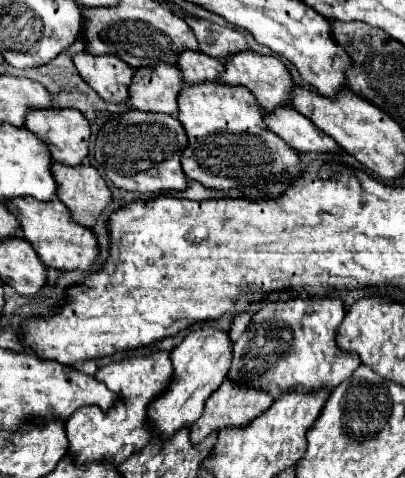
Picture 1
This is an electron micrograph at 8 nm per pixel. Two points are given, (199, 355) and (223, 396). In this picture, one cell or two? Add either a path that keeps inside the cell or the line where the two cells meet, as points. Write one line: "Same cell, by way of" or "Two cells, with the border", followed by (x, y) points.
Two cells, with the border (189, 426), (193, 425), (193, 422), (201, 417), (206, 401), (211, 397), (211, 394), (228, 379)

